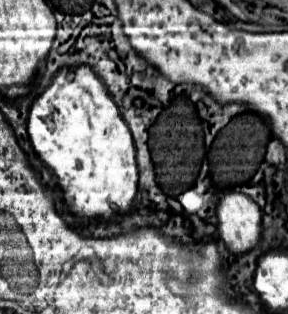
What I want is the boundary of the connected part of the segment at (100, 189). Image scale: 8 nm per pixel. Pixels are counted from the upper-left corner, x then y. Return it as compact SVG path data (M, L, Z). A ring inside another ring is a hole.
M88 64L72 66L66 72L62 68L54 74L48 88L44 88L44 92L36 96L30 106L28 136L40 160L56 174L58 184L64 192L64 202L74 214L84 218L114 220L118 214L126 214L130 210L138 188L136 148L132 142L132 134L120 114L120 108L110 96L108 86Z

